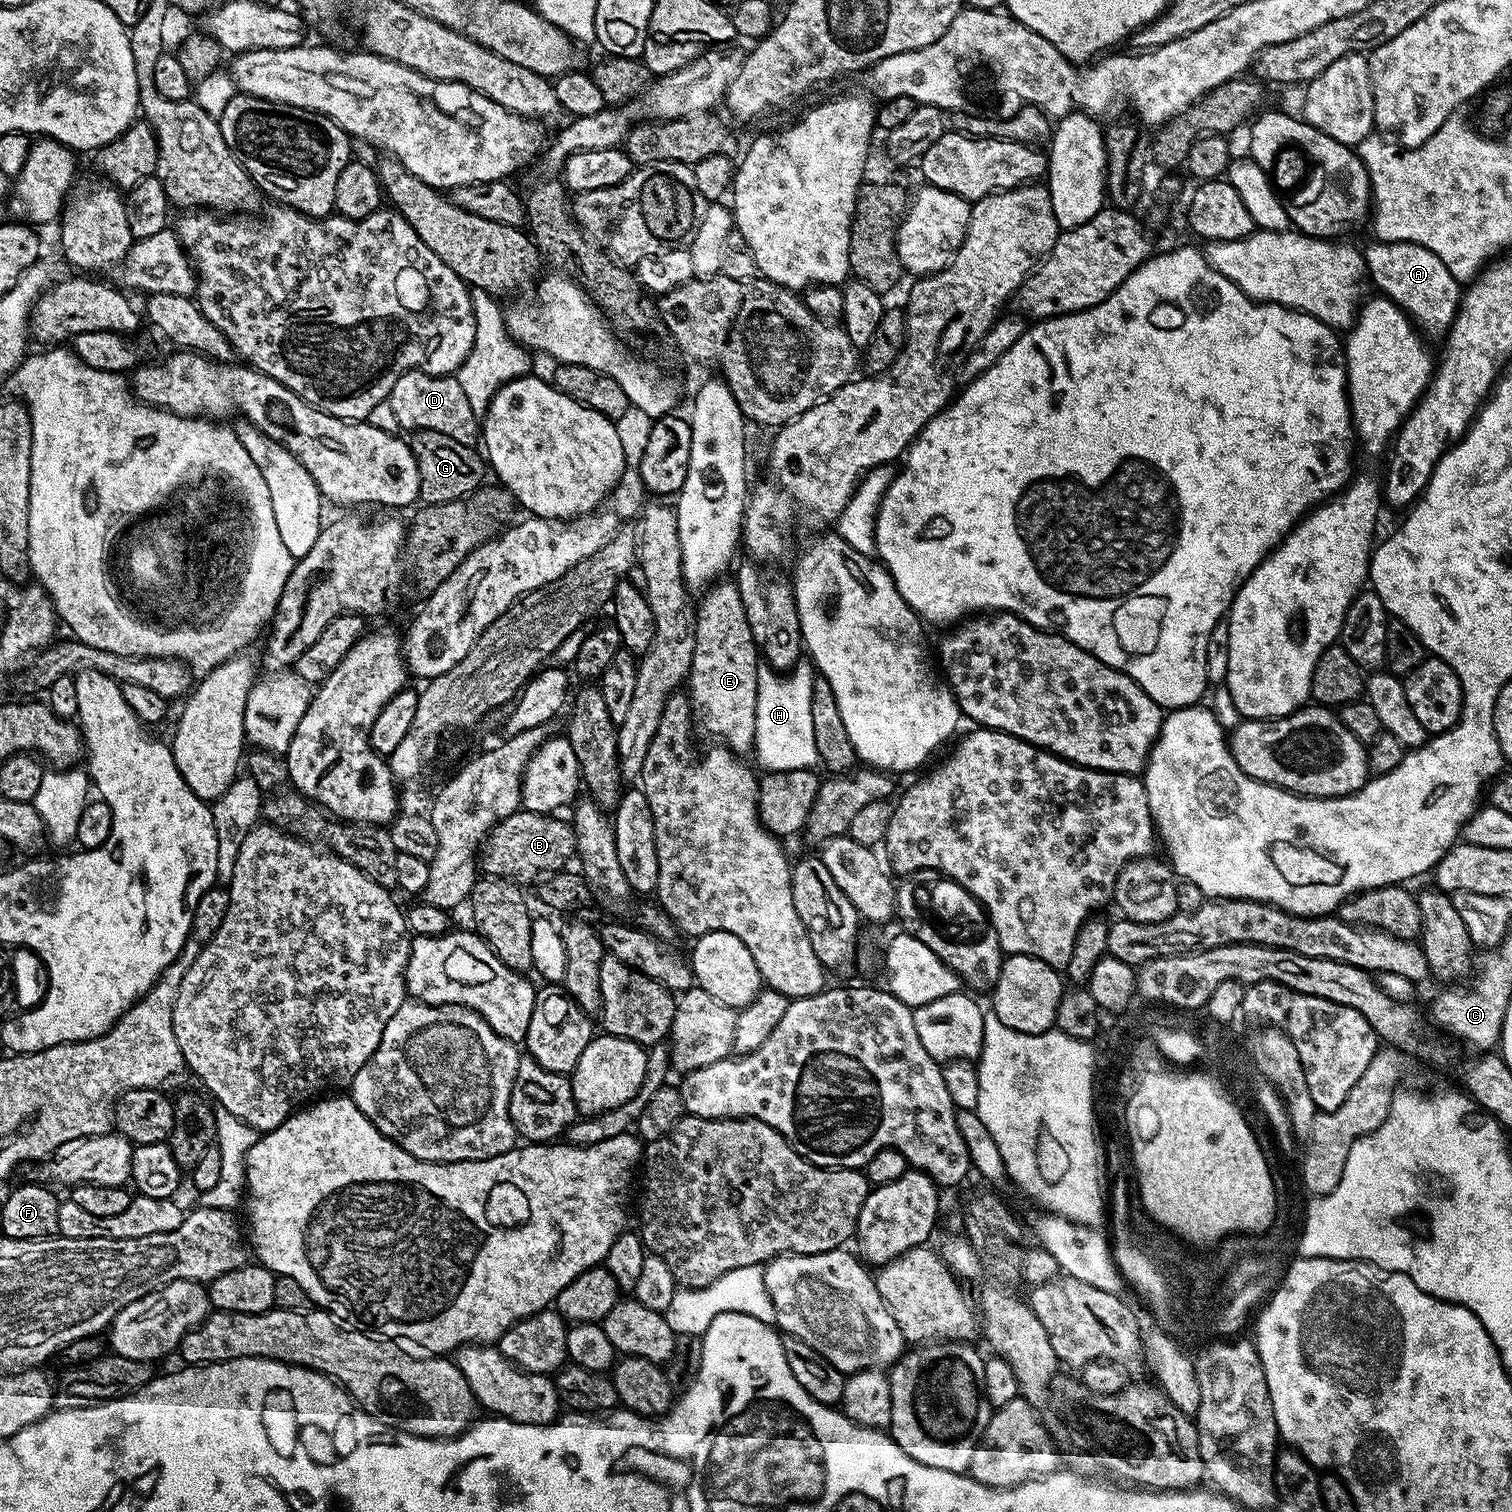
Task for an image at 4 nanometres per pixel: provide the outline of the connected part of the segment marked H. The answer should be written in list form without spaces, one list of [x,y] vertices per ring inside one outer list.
[[[766,662],[759,663],[753,751],[761,771],[789,772],[813,769],[819,763],[810,705],[816,676],[811,667],[804,667],[798,666],[790,673],[781,674]]]

